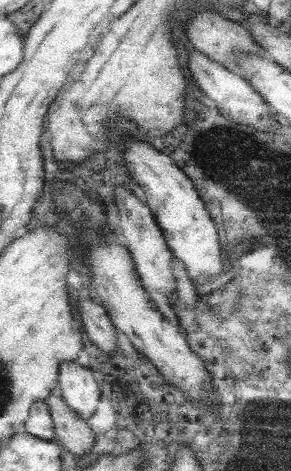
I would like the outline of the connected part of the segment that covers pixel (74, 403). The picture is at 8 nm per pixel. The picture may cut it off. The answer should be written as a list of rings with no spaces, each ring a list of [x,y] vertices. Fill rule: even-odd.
[[[72,361],[59,365],[55,388],[61,391],[61,400],[86,421],[95,412],[100,399],[97,383],[96,375]]]

